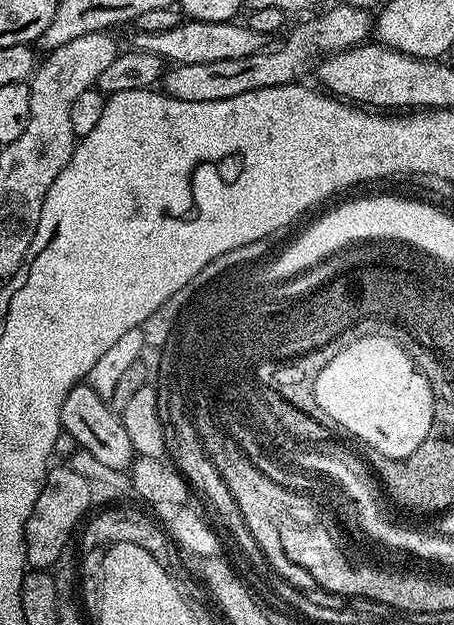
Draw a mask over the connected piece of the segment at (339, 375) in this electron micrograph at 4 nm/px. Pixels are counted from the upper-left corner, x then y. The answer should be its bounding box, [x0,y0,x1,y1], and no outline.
[310,332,436,458]

